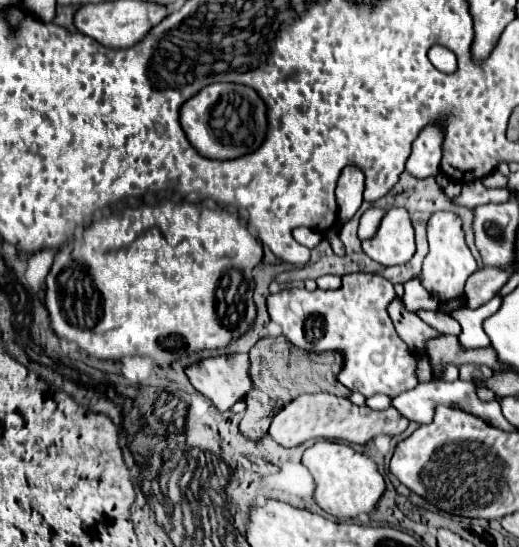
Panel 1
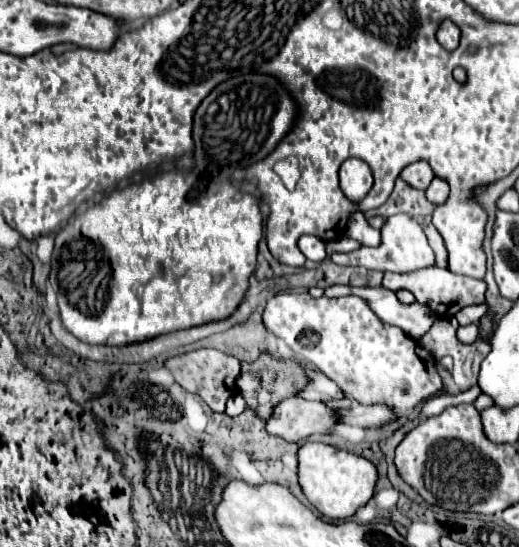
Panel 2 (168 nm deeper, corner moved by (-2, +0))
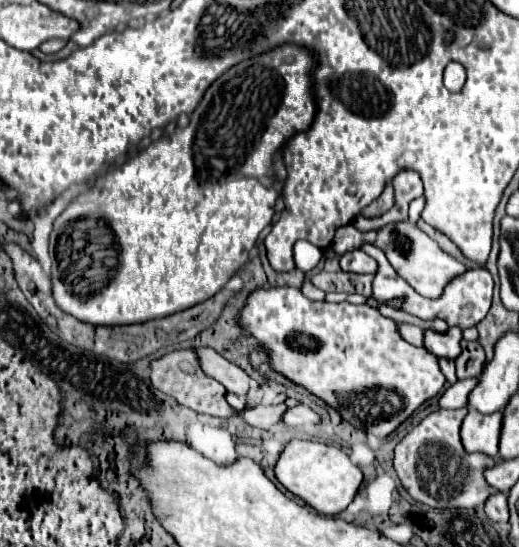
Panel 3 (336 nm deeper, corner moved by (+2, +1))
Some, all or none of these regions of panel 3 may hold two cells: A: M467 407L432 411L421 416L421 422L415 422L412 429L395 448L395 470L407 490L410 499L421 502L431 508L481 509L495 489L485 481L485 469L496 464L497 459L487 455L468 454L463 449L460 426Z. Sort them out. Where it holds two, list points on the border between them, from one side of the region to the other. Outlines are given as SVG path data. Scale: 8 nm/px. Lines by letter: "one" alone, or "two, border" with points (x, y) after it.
A: one

